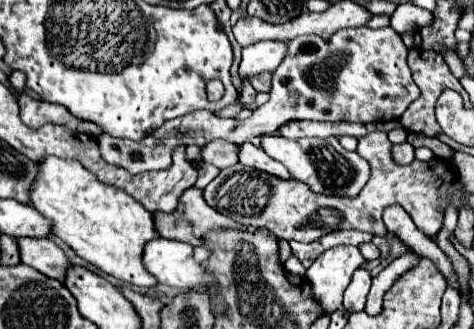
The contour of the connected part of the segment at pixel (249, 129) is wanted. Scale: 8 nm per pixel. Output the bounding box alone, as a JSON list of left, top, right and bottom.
[97,29,419,175]

